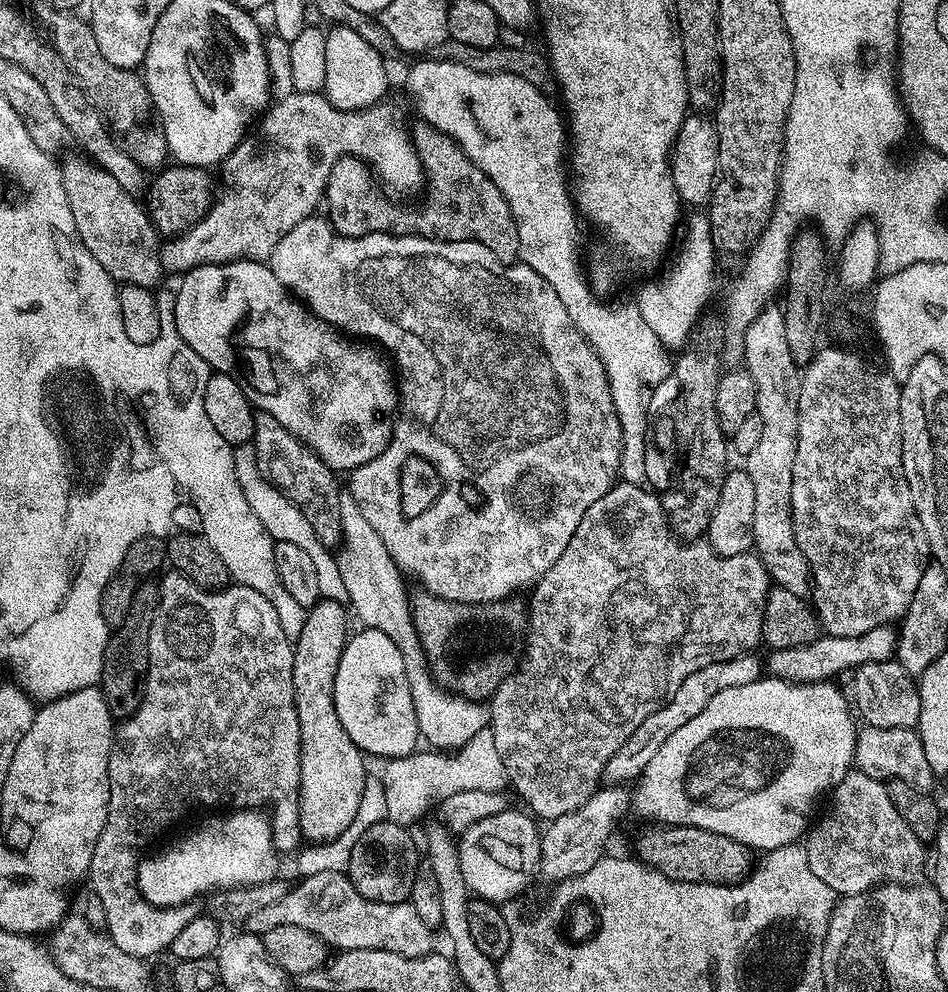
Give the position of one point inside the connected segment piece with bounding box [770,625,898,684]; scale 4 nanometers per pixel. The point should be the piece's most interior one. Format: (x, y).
(828, 656)

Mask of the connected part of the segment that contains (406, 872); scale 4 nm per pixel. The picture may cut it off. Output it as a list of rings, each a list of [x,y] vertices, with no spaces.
[[[386,818],[370,826],[370,830],[366,830],[366,834],[362,834],[358,842],[354,842],[346,875],[354,890],[362,894],[362,898],[387,904],[402,904],[411,897],[414,874],[422,856],[421,853],[416,853],[416,844],[408,832],[411,831],[405,825],[395,824]]]

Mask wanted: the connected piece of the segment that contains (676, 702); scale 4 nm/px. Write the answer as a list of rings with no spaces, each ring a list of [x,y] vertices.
[[[756,654],[735,656],[726,662],[710,662],[710,666],[702,666],[702,670],[694,670],[694,674],[690,674],[690,678],[685,678],[682,686],[678,686],[678,690],[672,695],[668,704],[662,706],[662,710],[654,710],[654,714],[650,714],[650,718],[646,718],[646,722],[642,722],[642,726],[638,726],[638,730],[630,734],[622,750],[618,750],[618,754],[614,754],[614,758],[610,758],[610,762],[606,764],[603,779],[620,786],[628,782],[624,780],[635,781],[643,776],[646,766],[650,766],[650,758],[658,754],[666,738],[670,738],[674,730],[686,726],[690,718],[702,714],[706,702],[710,702],[714,694],[722,694],[722,690],[730,690],[730,686],[747,686],[750,682],[761,679],[761,676],[760,660]]]

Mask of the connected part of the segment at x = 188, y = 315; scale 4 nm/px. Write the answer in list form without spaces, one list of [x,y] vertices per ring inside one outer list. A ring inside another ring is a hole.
[[[233,260],[231,264],[203,264],[201,268],[183,273],[181,280],[184,281],[181,282],[180,289],[176,292],[176,314],[174,314],[178,334],[188,343],[190,350],[198,354],[198,358],[208,363],[212,372],[227,372],[229,376],[240,381],[242,390],[248,401],[252,403],[253,409],[270,414],[270,418],[274,418],[286,430],[290,430],[290,434],[297,436],[303,444],[316,453],[318,458],[322,458],[322,462],[326,462],[328,468],[337,474],[351,473],[352,469],[360,468],[366,462],[378,458],[378,454],[386,450],[392,437],[394,417],[398,411],[398,388],[394,383],[390,368],[390,373],[388,373],[387,366],[370,349],[355,348],[352,345],[355,343],[351,339],[345,338],[325,320],[319,320],[308,307],[282,286],[282,282],[278,282],[278,278],[274,278],[267,263],[258,260]]]

